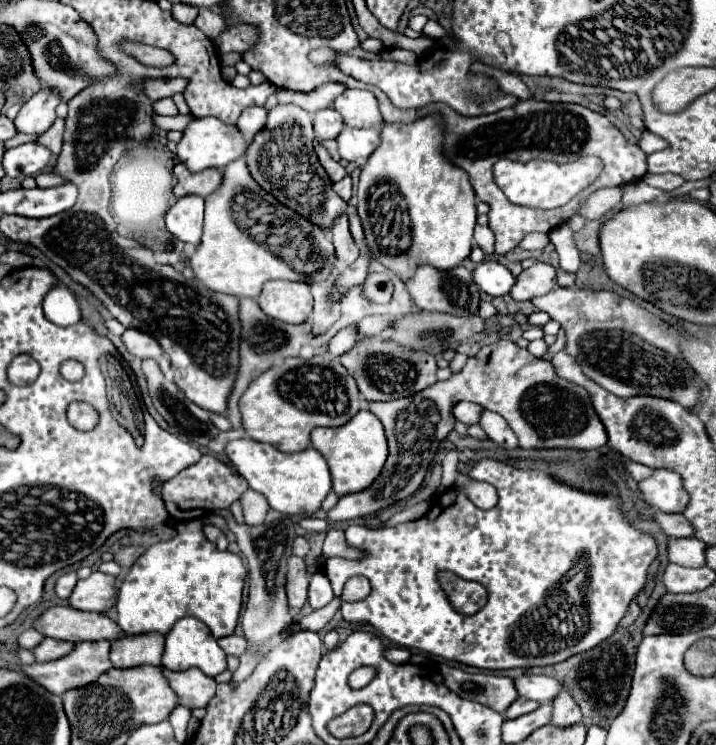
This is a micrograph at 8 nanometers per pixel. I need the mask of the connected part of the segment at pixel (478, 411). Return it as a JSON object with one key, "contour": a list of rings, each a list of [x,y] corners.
{"contour":[[[459,402],[459,404],[455,406],[453,414],[455,414],[455,418],[457,418],[459,422],[463,422],[465,426],[471,426],[471,424],[479,424],[479,418],[481,418],[483,410],[485,410],[485,408],[479,406],[479,404]]]}

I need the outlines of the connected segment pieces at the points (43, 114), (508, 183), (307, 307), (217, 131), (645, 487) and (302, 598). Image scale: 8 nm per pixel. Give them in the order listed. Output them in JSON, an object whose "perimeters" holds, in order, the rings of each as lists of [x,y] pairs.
{"perimeters":[[[[43,86],[35,96],[31,96],[19,110],[15,118],[15,126],[19,132],[25,134],[43,134],[51,128],[57,114],[55,108],[59,106],[59,92],[55,88]]],[[[583,156],[581,160],[573,160],[569,164],[555,164],[545,160],[529,160],[529,162],[511,161],[500,158],[493,168],[493,180],[503,190],[503,194],[513,202],[529,208],[559,208],[567,204],[575,194],[579,194],[585,186],[589,186],[601,174],[601,160],[593,156]]],[[[271,280],[257,298],[263,312],[287,324],[303,324],[311,318],[313,296],[305,282]]],[[[195,118],[183,132],[183,138],[177,144],[177,158],[191,170],[201,172],[205,168],[225,168],[231,160],[237,160],[247,150],[243,144],[243,136],[239,136],[239,128],[231,124],[223,124],[215,118]]],[[[653,470],[649,478],[639,482],[639,490],[645,502],[661,512],[683,512],[689,502],[679,474],[671,470]]],[[[291,556],[289,572],[287,572],[289,606],[301,608],[307,602],[307,588],[309,588],[309,576],[307,576],[305,560],[297,558],[297,556]]]]}

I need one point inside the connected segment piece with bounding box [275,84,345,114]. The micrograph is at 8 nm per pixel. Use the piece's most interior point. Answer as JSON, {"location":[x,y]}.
{"location":[323,97]}

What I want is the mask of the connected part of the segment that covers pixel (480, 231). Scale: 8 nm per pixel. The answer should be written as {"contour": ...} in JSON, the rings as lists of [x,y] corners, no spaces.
{"contour":[[[489,226],[475,228],[475,242],[485,254],[493,254],[493,232],[489,230]]]}

